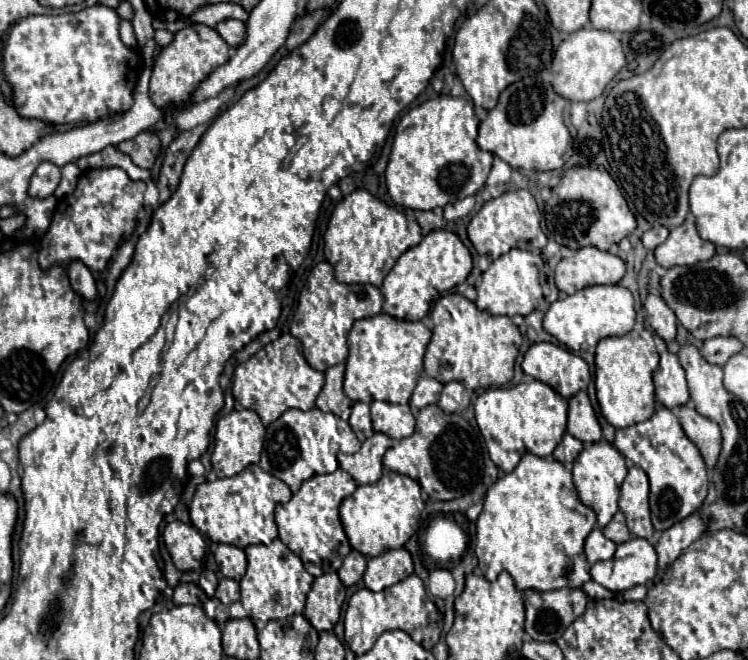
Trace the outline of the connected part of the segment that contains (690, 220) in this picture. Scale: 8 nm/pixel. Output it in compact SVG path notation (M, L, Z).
M691 213L679 227L675 227L669 233L667 241L655 249L655 259L665 269L675 265L693 265L699 261L707 261L713 255L715 245L699 237L695 217Z

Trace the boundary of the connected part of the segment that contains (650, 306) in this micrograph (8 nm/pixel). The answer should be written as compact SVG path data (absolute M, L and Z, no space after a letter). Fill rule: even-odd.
M647 293L645 299L645 319L647 323L655 329L659 337L663 337L667 343L675 339L675 327L677 327L677 317L669 309L669 305L663 301L661 295Z

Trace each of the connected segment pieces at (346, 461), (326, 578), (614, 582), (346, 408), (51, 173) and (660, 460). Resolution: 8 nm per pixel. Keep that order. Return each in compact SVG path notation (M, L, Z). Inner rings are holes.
M373 433L373 437L365 439L361 449L353 455L339 453L337 461L343 471L347 471L357 485L371 485L383 473L383 453L393 445L393 439L385 433Z
M325 573L315 577L311 591L307 595L305 617L317 631L331 631L341 615L341 605L345 601L345 587L337 573Z
M633 537L633 539L617 545L615 555L611 559L597 561L589 573L591 573L593 581L597 581L599 585L603 585L609 591L627 591L635 585L647 585L653 581L653 577L657 575L657 553L647 539Z
M333 365L325 371L325 385L321 389L321 393L317 395L317 407L321 411L329 411L335 413L341 419L349 419L353 401L345 395L343 391L343 375L345 375L345 365Z
M45 161L45 163L41 163L41 165L37 167L37 171L35 171L33 177L31 177L29 195L31 195L31 197L41 197L41 199L45 199L45 197L53 195L53 191L55 191L57 185L59 185L59 181L61 181L61 169L59 169L57 165Z
M659 407L647 421L635 423L625 429L617 429L613 445L623 453L623 457L631 459L637 467L641 467L647 473L651 485L651 521L657 531L665 531L681 519L689 517L705 501L709 487L705 461L697 445L689 441L677 417L667 407Z

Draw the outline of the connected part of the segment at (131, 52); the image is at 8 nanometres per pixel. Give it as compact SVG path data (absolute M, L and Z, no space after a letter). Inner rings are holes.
M105 5L85 7L65 15L29 15L15 23L7 35L3 75L13 89L13 107L21 117L45 123L93 123L131 109L133 89L141 75L141 51L123 45L119 39L119 15Z

